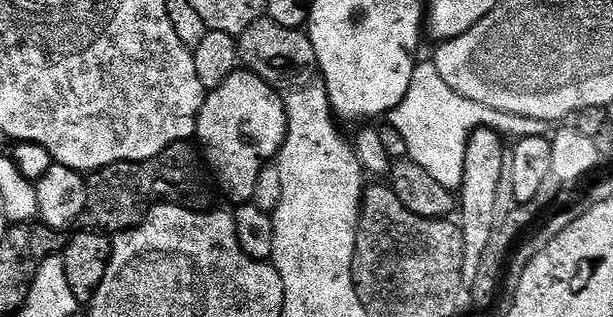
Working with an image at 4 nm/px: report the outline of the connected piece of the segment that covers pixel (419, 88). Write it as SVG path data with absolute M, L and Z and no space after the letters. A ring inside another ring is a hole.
M433 61L417 63L413 70L412 83L404 100L391 111L389 125L404 138L407 157L424 168L430 176L449 190L459 191L463 182L464 156L473 133L487 129L502 138L547 138L554 130L553 123L535 120L531 117L516 116L512 113L496 112L485 108L452 91L440 77Z

